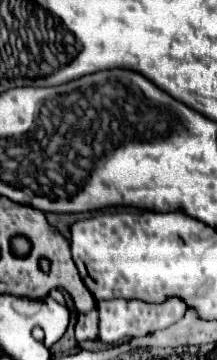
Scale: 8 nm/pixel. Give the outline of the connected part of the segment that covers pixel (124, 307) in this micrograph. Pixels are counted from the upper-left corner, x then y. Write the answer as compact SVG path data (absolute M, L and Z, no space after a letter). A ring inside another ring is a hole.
M176 297L168 299L164 305L152 305L152 303L144 303L144 301L136 301L136 299L110 299L110 301L98 301L98 313L100 313L100 331L98 331L98 339L102 343L118 343L124 337L144 337L148 333L154 333L158 329L166 329L172 323L176 323L178 319L182 319L182 315L186 313L184 303L176 301Z

